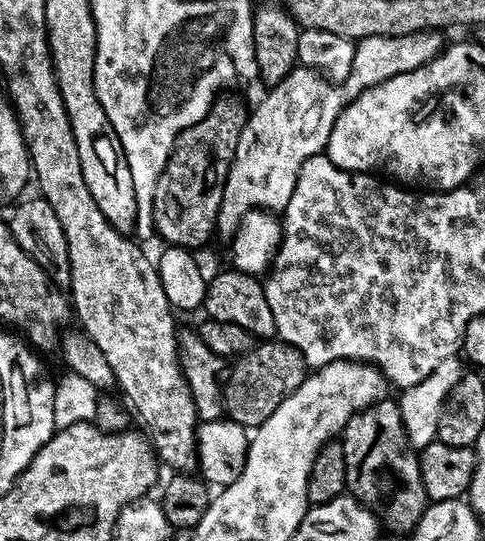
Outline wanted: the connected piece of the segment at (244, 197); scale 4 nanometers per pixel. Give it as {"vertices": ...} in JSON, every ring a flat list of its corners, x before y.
{"vertices":[[436,31,402,35,401,37,368,37,356,41,354,61,350,73,335,83,327,77,320,76,315,69,297,67,282,79,282,83,271,86,268,94,256,105,256,110,247,114,242,135,238,135,238,147,234,151,234,159,230,163,230,171,226,175,226,183,222,191,220,214,216,217,216,229,225,235,235,233,240,221,254,209,265,211,283,211,290,203,290,195,294,193,294,183,298,179,298,171,308,157,324,153,328,147,330,131,338,119,338,115,346,106,358,97,362,91,374,88,386,79,394,79,394,75,402,75,406,71,414,71,423,65,429,65,445,48,441,34]]}

